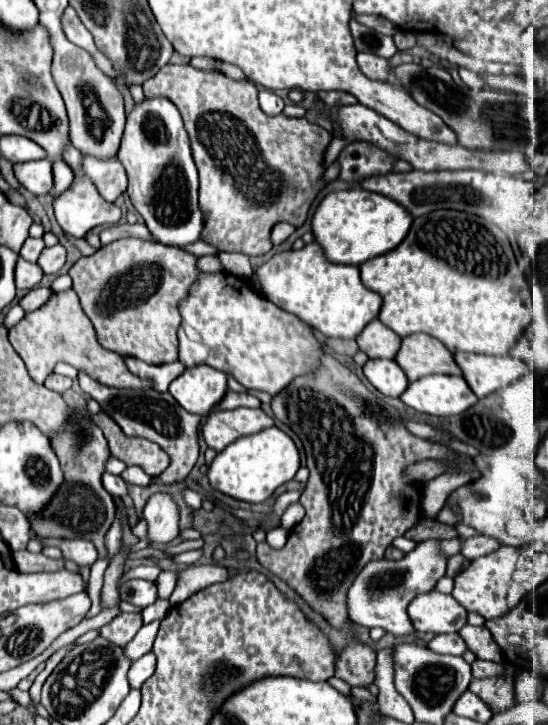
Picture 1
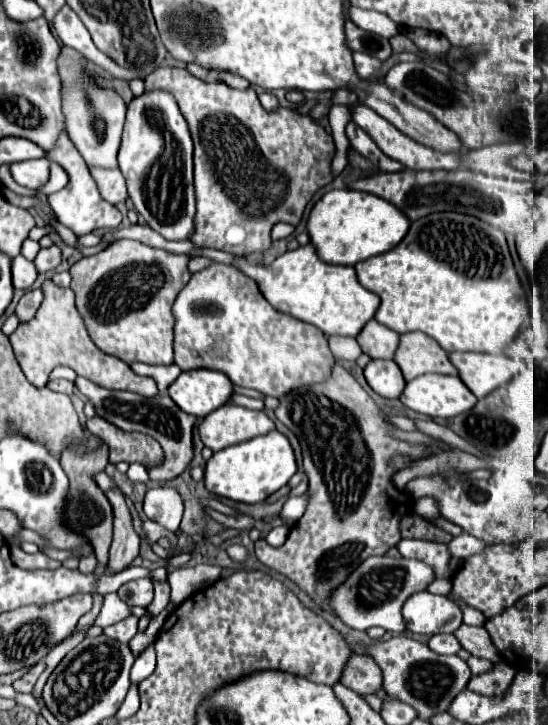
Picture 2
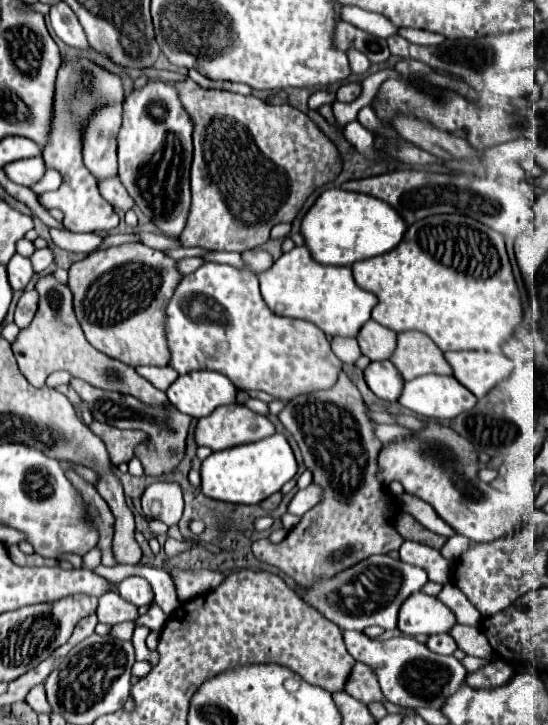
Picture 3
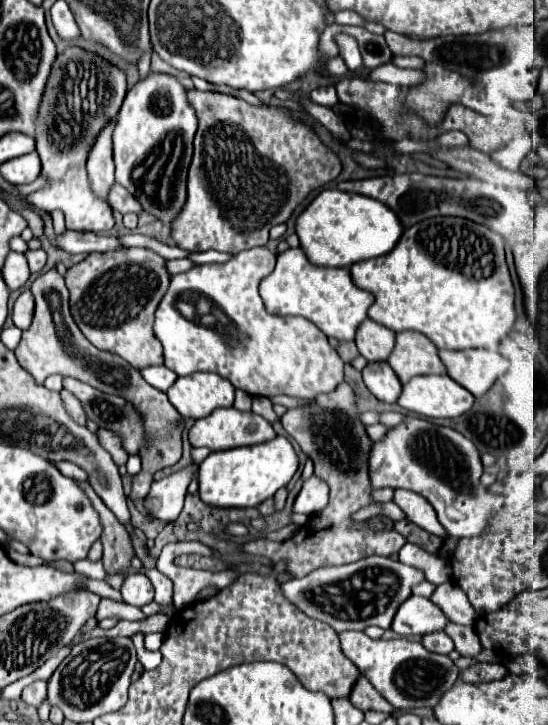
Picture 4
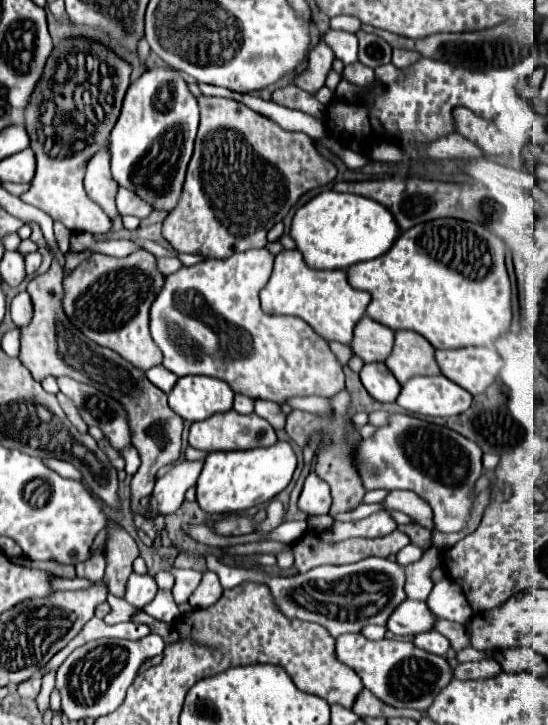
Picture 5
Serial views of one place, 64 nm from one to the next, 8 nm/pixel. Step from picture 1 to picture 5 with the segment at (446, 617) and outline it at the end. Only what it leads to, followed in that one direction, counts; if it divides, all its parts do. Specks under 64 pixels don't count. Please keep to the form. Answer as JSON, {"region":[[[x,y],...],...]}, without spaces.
{"region":[[[404,600],[404,604],[400,604],[400,608],[388,618],[386,628],[396,636],[416,636],[428,632],[434,626],[434,618],[436,616],[426,602]]]}

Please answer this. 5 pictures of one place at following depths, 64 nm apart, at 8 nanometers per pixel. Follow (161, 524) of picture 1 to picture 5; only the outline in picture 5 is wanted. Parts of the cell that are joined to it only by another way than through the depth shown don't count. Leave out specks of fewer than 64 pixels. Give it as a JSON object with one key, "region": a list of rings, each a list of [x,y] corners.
{"region":[[[182,460],[174,464],[162,478],[158,478],[152,492],[152,508],[156,508],[160,514],[176,512],[184,502],[186,490],[196,484],[202,464],[204,460]]]}

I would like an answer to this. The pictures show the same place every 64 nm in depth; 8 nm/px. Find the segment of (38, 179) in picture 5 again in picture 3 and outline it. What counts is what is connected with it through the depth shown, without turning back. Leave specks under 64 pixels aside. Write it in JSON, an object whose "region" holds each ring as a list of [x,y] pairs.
{"region":[[[68,58],[62,62],[56,78],[56,98],[52,104],[52,136],[42,148],[42,158],[46,168],[54,168],[62,176],[62,184],[54,192],[44,192],[38,196],[38,202],[50,210],[60,208],[64,212],[64,224],[70,232],[108,232],[118,226],[118,216],[114,208],[100,196],[96,178],[88,172],[82,162],[80,148],[80,120],[96,108],[96,104],[116,104],[124,100],[124,86],[118,74],[108,72],[106,68],[86,60],[86,58]]]}

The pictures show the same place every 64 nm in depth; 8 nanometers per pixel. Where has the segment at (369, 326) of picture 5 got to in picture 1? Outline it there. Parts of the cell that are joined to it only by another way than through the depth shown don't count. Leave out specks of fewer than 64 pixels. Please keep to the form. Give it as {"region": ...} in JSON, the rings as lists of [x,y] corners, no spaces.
{"region":[[[376,318],[358,334],[356,342],[370,358],[394,358],[402,338]]]}

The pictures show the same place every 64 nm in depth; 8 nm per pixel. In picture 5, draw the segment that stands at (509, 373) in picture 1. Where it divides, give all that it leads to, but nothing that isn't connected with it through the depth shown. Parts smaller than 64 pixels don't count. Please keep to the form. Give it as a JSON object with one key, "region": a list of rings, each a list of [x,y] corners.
{"region":[[[484,346],[434,349],[440,372],[472,396],[482,394],[494,382],[504,364],[498,352]]]}

